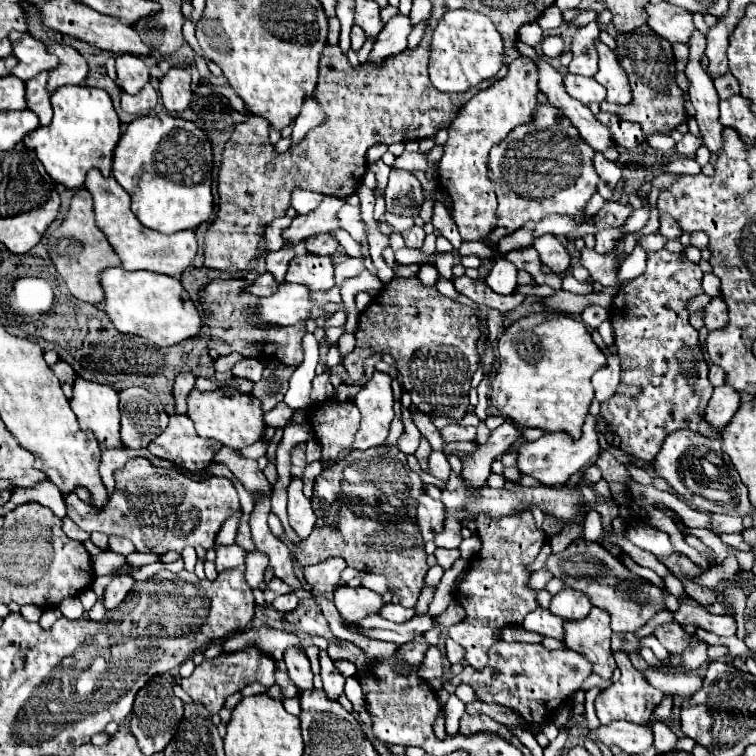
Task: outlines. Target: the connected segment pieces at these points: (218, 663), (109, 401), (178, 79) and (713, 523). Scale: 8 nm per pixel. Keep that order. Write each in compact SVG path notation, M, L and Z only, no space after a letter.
M248 644L246 648L232 652L232 654L220 654L212 660L204 660L200 666L196 666L196 670L192 672L190 678L182 680L182 688L190 694L190 698L198 704L204 704L210 714L220 712L220 708L224 706L226 698L234 692L240 692L244 686L258 682L266 688L270 688L274 684L274 658L270 658L268 654L264 654L256 644Z
M78 378L74 384L74 398L70 400L70 406L82 430L94 432L96 440L104 444L106 450L122 448L116 390Z
M172 68L158 86L158 92L162 96L162 104L168 112L180 112L188 108L192 100L190 90L190 74L184 68Z
M710 514L710 532L718 536L720 534L730 534L730 532L742 532L742 518L734 516L724 516L724 514Z

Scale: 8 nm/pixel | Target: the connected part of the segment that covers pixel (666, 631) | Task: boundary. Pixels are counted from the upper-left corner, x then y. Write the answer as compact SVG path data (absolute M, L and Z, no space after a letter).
M668 622L668 624L660 624L654 630L654 636L658 638L658 642L670 652L670 654L682 654L686 646L690 646L690 636L684 632L684 628L680 628L676 622Z

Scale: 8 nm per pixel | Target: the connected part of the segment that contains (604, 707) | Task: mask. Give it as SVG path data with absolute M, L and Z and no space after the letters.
M616 652L614 658L616 658L616 664L618 664L622 676L620 676L618 682L614 682L606 690L602 690L598 694L598 698L594 700L596 716L598 716L600 724L610 724L614 720L628 720L628 722L634 722L634 724L650 724L654 708L662 702L664 694L646 682L646 678L632 666L628 654Z

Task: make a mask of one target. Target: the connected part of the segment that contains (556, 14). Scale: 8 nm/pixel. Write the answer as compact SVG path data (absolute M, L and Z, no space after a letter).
M550 6L550 10L546 10L546 14L542 14L542 18L538 18L538 24L544 32L548 30L554 30L558 26L562 26L562 14L560 14L560 8L558 6Z

